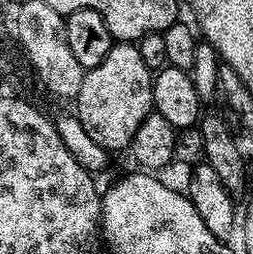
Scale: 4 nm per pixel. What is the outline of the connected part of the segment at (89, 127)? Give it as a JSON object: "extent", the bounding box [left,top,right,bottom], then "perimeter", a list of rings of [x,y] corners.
{"extent":[73,42,153,152],"perimeter":[[[115,42],[109,48],[109,56],[105,56],[105,60],[101,60],[101,64],[97,64],[92,70],[84,73],[81,80],[81,92],[77,92],[77,96],[73,100],[73,112],[81,120],[81,125],[85,128],[85,132],[89,132],[89,136],[97,144],[101,144],[101,148],[105,148],[109,152],[115,150],[126,151],[131,145],[133,136],[137,136],[137,128],[141,128],[141,120],[145,120],[145,116],[152,113],[153,92],[151,91],[151,79],[153,71],[145,64],[145,60],[141,60],[141,52],[138,45],[130,42]]]}

